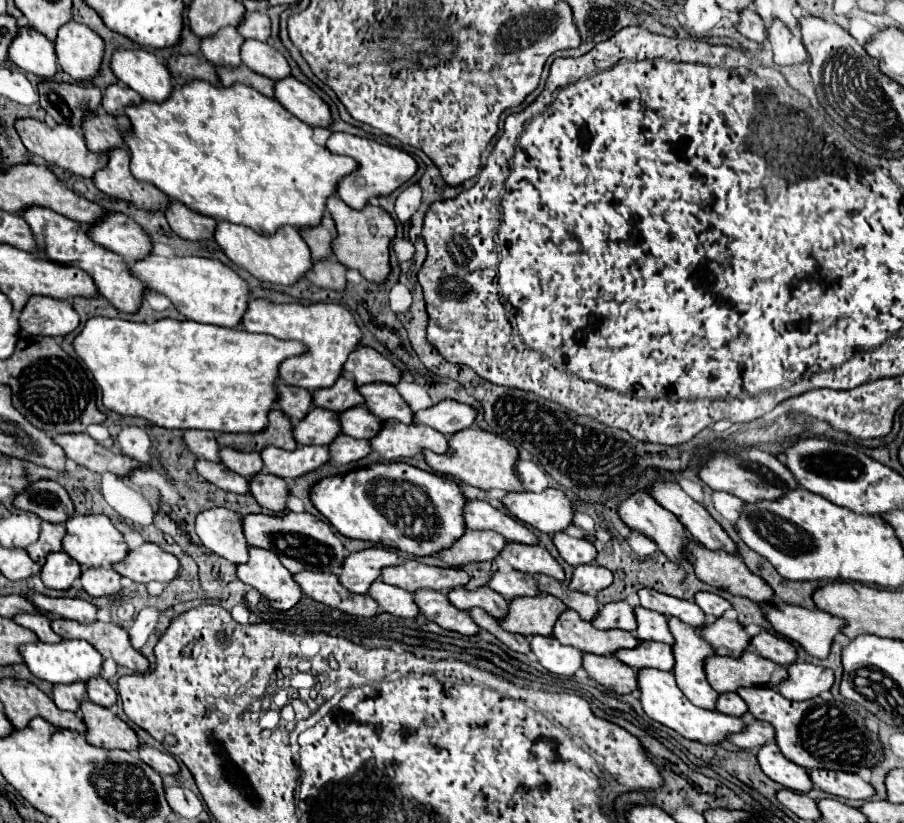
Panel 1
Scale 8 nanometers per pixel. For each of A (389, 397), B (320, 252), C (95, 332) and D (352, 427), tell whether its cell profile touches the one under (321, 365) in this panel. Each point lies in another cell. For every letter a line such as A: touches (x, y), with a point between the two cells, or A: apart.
A: apart
B: apart
C: touches (281, 339)
D: apart

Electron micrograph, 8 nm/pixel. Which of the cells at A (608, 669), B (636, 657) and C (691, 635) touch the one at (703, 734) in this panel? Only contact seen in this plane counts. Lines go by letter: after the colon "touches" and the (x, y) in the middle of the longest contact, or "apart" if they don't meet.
A: touches (635, 679)
B: touches (654, 667)
C: touches (687, 697)

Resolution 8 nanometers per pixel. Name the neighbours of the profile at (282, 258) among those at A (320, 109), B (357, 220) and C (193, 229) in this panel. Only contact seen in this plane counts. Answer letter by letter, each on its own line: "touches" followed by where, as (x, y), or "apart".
A: apart
B: apart
C: touches (214, 231)

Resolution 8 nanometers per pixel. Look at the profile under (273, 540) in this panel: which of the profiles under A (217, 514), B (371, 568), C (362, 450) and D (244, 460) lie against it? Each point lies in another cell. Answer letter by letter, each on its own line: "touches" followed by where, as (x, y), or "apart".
A: touches (242, 531)
B: touches (341, 564)
C: apart
D: apart

